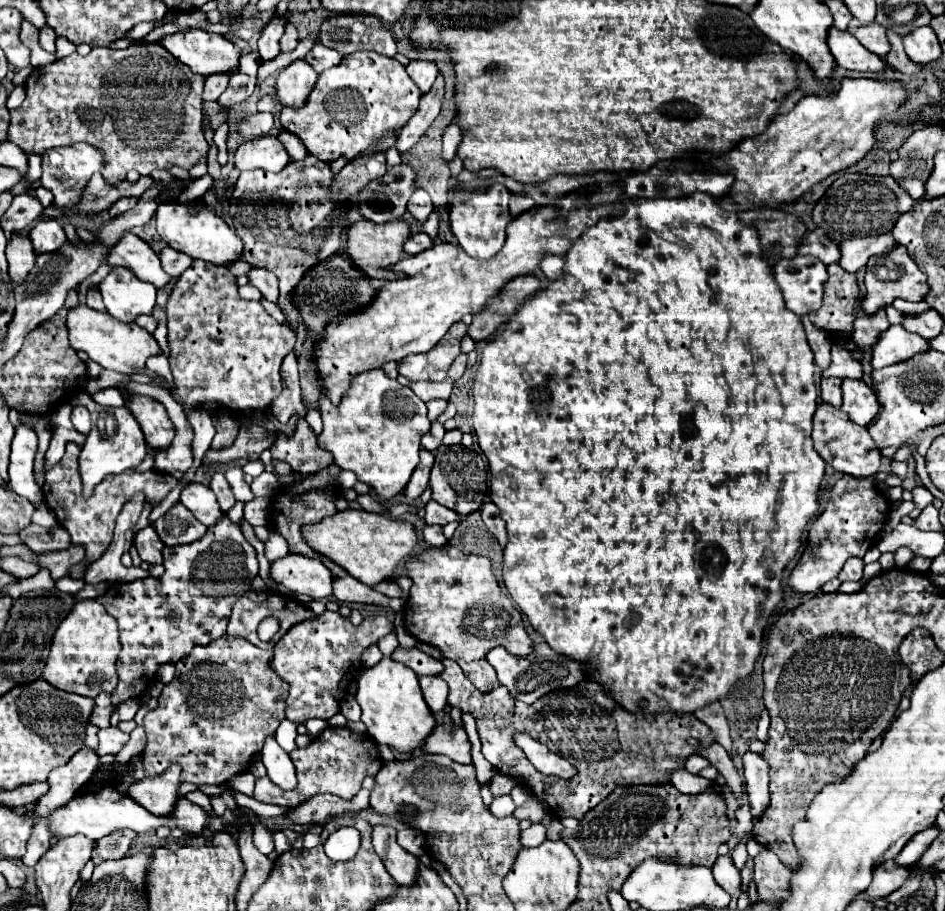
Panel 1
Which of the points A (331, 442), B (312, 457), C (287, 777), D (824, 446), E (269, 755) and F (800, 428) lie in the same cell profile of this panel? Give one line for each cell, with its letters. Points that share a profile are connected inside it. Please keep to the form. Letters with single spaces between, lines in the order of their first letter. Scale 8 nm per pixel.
A
B
C E
D
F

